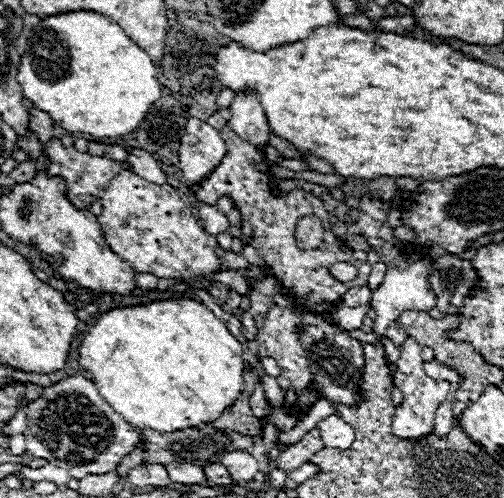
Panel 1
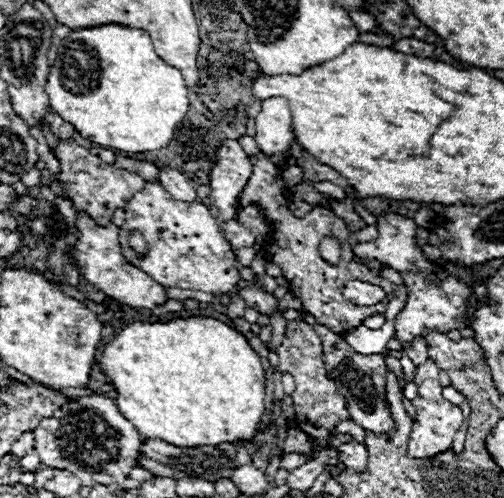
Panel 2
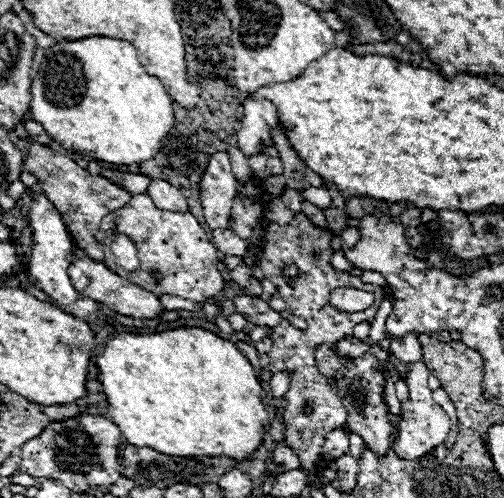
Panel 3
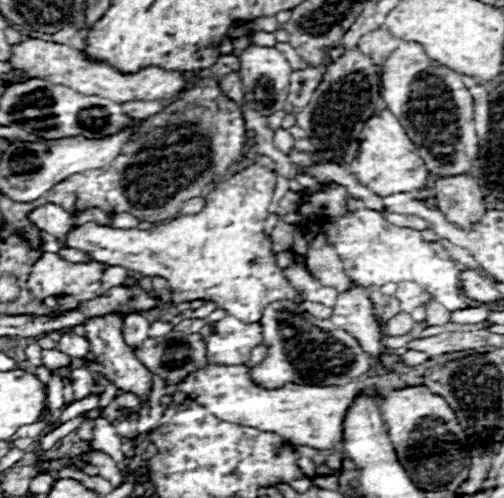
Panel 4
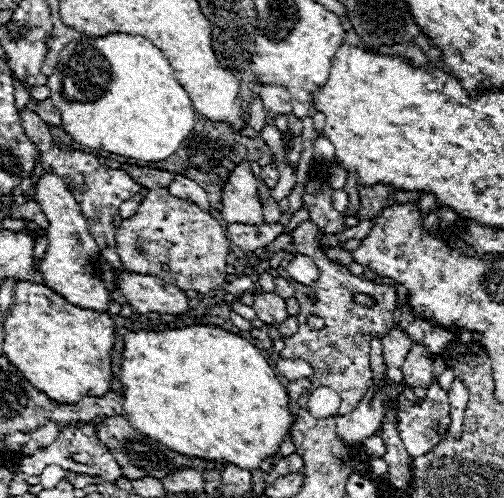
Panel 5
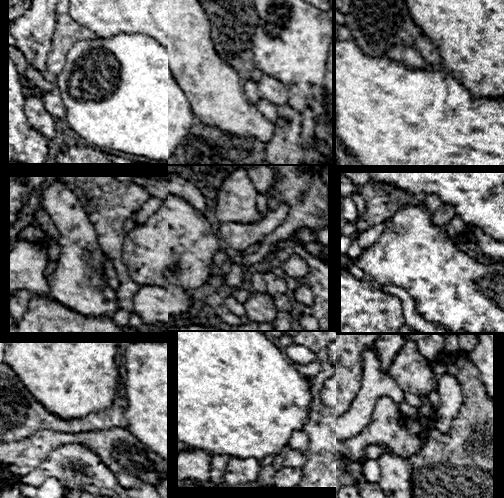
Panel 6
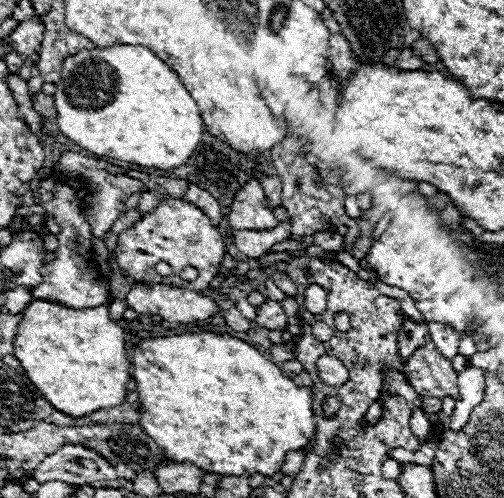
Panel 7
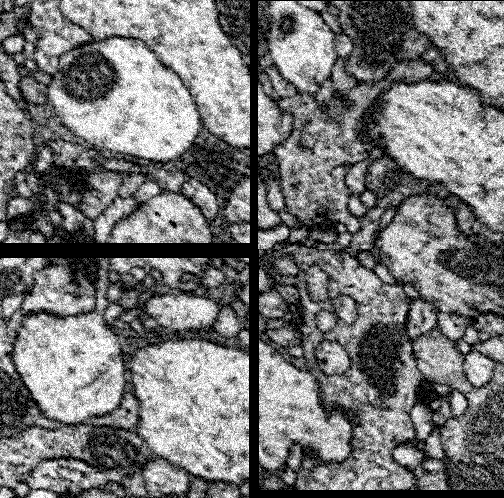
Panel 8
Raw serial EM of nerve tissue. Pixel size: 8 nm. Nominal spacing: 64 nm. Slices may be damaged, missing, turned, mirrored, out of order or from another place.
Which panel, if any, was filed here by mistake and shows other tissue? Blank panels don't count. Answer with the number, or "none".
4

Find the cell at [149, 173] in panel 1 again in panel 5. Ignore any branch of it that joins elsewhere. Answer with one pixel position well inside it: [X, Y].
[183, 188]

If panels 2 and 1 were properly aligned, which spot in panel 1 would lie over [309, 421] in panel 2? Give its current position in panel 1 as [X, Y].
[293, 403]

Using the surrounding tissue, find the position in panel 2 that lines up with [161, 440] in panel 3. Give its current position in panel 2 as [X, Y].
[171, 432]

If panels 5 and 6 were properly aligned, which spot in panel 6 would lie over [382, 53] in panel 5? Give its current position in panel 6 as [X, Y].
[381, 51]

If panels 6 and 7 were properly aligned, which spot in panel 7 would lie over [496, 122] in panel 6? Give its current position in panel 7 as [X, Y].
[493, 120]

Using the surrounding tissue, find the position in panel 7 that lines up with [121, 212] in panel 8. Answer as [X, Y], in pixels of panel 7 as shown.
[127, 222]

